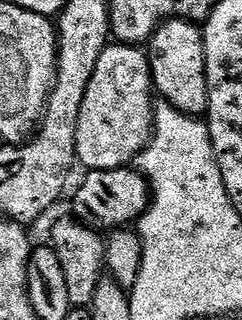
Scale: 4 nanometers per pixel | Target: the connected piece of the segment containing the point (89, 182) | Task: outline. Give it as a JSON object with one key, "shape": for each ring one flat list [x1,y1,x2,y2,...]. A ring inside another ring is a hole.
{"shape":[[132,167,86,171,84,175,81,185,77,188,77,193,73,196,72,217,84,228,91,228,98,234,121,230,140,220,145,209,149,207,151,199,149,182,140,171,134,170]]}

